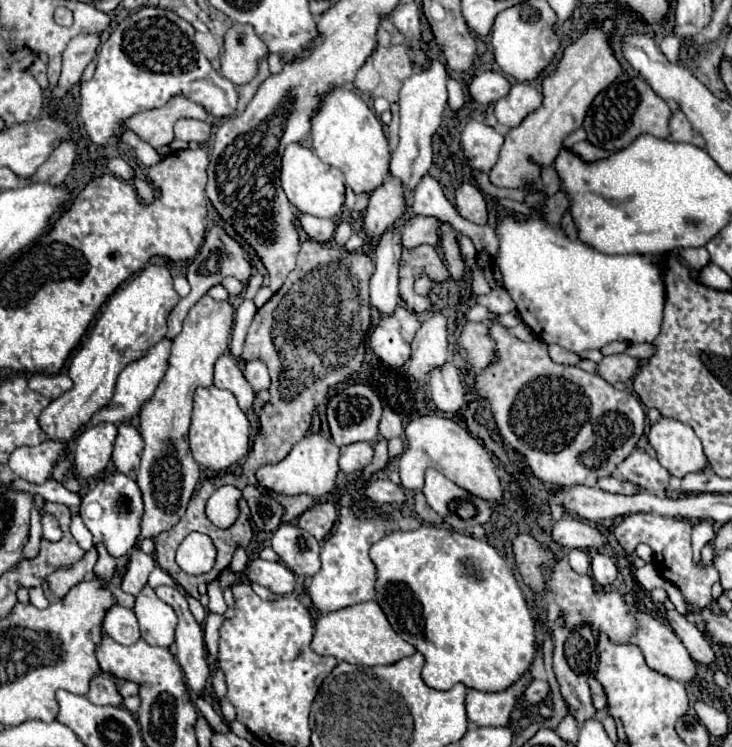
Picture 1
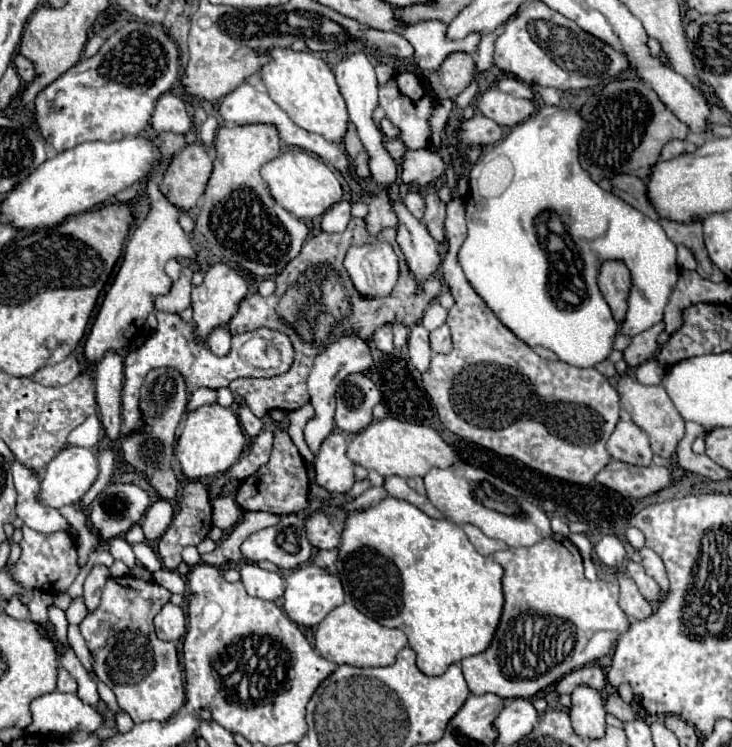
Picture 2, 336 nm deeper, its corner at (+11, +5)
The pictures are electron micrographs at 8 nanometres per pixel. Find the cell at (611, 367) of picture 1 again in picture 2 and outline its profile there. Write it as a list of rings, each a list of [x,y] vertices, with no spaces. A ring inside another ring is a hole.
[[[659,322],[657,326],[651,326],[649,330],[633,336],[631,344],[623,352],[625,360],[627,360],[627,364],[631,368],[639,366],[639,356],[641,356],[641,364],[643,364],[643,362],[647,362],[657,352],[657,336],[663,332],[663,328],[665,328],[665,324]]]

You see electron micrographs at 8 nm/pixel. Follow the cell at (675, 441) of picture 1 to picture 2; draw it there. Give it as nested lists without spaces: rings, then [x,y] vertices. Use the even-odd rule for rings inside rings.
[[[621,376],[619,384],[617,384],[617,392],[619,392],[619,398],[621,398],[621,408],[627,410],[631,420],[641,430],[647,432],[653,452],[659,454],[661,458],[671,458],[675,454],[677,442],[685,434],[685,420],[675,410],[675,406],[671,402],[671,398],[667,396],[665,388],[663,386],[645,386],[645,384],[639,384],[633,376]]]

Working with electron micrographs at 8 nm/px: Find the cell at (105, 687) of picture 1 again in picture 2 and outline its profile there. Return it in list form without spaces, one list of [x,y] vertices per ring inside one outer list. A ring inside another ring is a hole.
[[[59,664],[59,676],[57,676],[57,690],[59,692],[75,692],[77,690],[75,678],[61,664]]]

